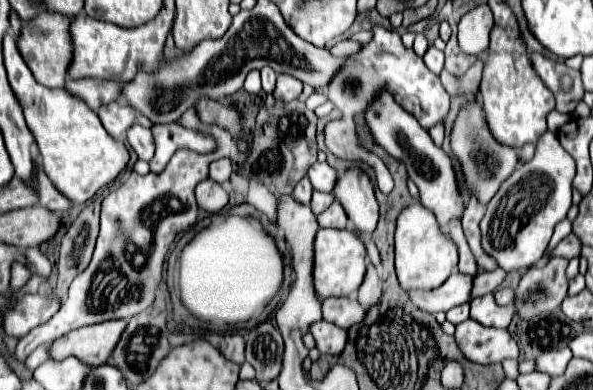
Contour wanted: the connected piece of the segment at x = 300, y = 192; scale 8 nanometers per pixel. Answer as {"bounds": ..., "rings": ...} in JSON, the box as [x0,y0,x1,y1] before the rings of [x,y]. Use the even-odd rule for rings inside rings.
{"bounds":[294,177,312,205],"rings":[[[304,177],[298,185],[296,185],[296,189],[294,189],[294,197],[296,197],[296,201],[300,201],[300,203],[304,203],[304,205],[310,205],[310,201],[312,201],[312,183]]]}

